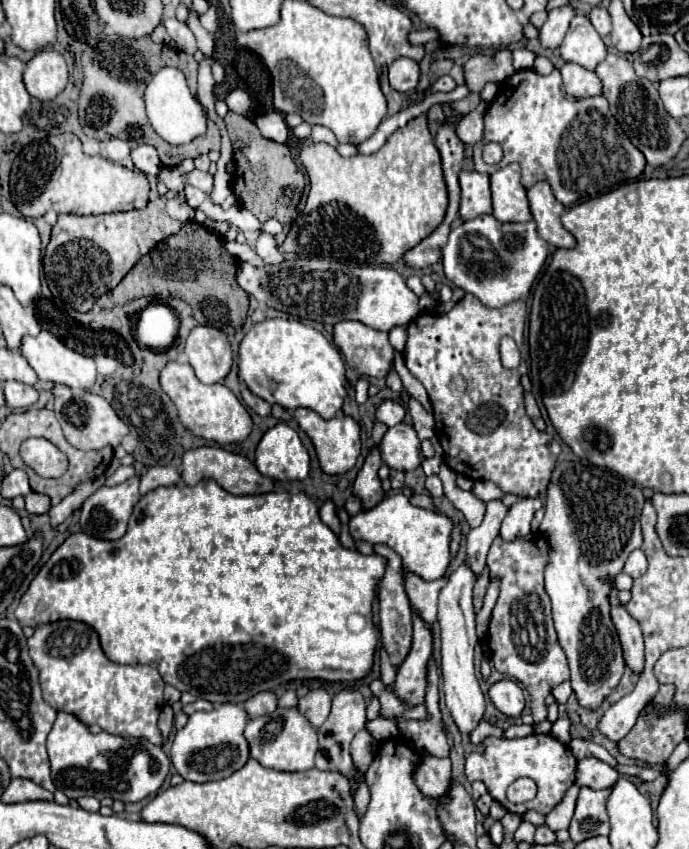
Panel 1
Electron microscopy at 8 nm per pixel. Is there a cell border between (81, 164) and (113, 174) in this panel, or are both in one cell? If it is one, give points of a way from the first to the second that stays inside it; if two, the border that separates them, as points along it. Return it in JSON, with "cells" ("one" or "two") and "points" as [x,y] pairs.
{"cells":"one","points":[[97,177]]}

